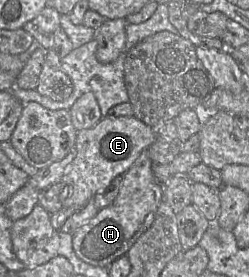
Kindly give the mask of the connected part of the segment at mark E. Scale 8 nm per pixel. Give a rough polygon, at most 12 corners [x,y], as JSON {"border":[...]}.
{"border":[[133,116],[78,131],[62,208],[122,176],[157,132]]}

